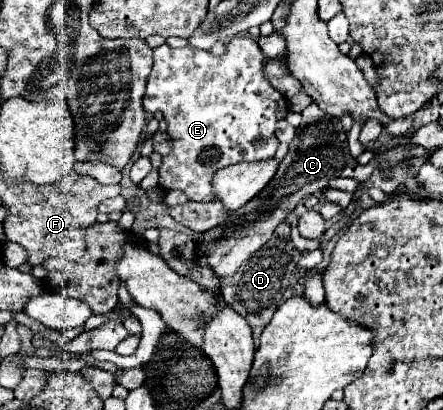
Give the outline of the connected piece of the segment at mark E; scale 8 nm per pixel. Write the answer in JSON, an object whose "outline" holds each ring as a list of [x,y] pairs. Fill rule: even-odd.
{"outline":[[[236,37],[228,51],[220,57],[198,51],[198,49],[172,49],[162,45],[154,49],[154,67],[148,77],[144,109],[162,111],[168,123],[168,135],[172,137],[172,151],[162,159],[160,165],[160,187],[164,191],[184,191],[190,201],[214,201],[212,177],[218,169],[240,163],[240,161],[262,161],[270,159],[276,153],[276,123],[286,117],[288,101],[278,93],[270,81],[264,77],[264,65],[268,57],[262,53],[260,45],[250,37]]]}

